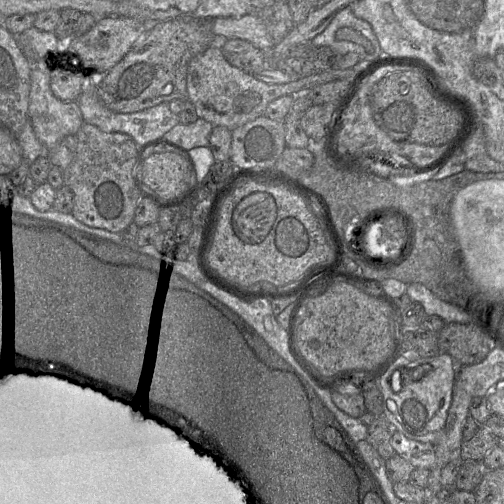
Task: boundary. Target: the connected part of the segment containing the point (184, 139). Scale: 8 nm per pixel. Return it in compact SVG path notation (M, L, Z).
M198 118L190 124L177 124L164 135L164 138L186 151L196 147L208 147L213 127L205 119Z

